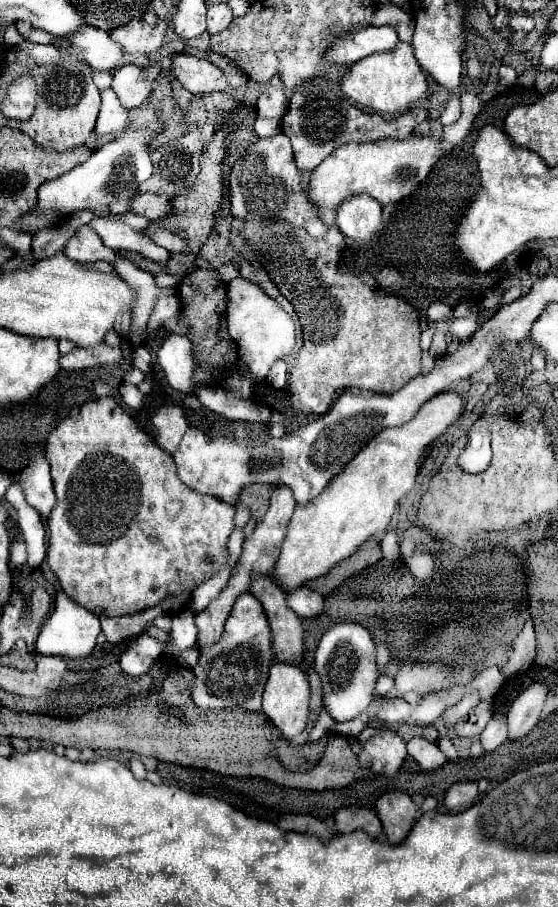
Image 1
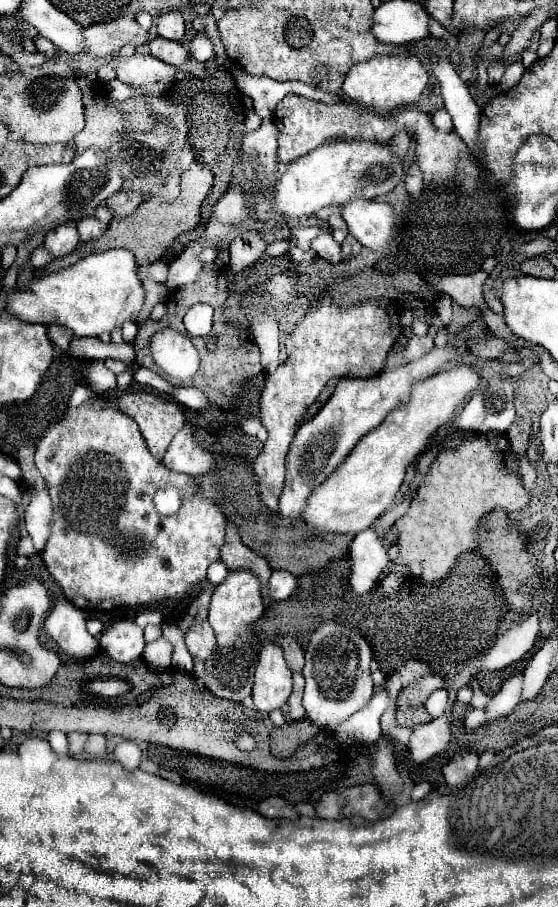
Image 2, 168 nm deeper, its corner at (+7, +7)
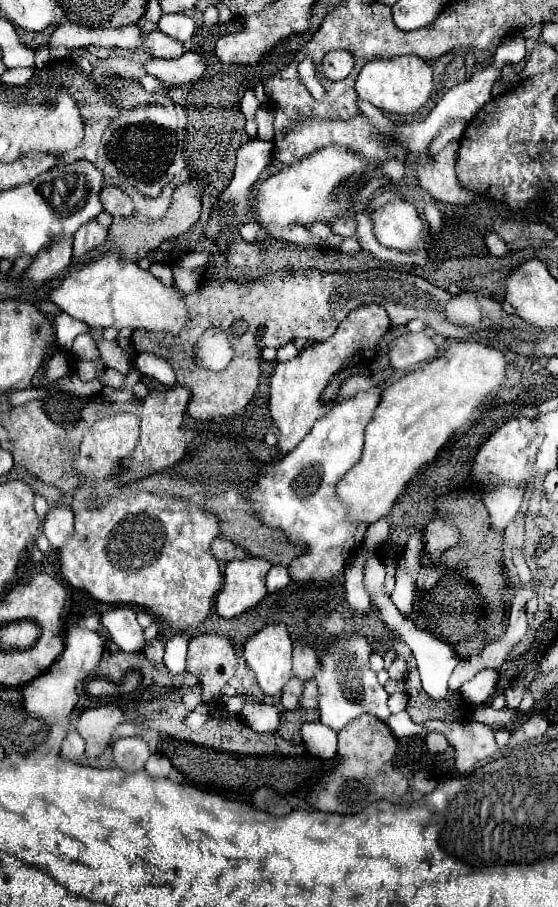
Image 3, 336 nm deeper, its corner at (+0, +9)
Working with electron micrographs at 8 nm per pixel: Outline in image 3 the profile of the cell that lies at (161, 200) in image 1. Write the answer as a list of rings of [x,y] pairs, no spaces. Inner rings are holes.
[[[105,186],[99,192],[99,200],[103,204],[103,210],[111,216],[131,216],[133,214],[131,198],[117,186]]]

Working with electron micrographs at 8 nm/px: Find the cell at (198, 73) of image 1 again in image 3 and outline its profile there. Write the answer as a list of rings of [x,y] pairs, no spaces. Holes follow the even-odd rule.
[[[159,30],[147,34],[147,36],[143,38],[141,48],[143,48],[147,54],[151,54],[153,58],[179,58],[179,56],[185,52],[185,48],[183,48],[181,42],[165,36],[165,34],[161,34]]]

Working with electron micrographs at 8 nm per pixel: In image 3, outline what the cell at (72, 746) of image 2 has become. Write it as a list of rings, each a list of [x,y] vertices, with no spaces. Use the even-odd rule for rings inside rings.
[[[101,706],[85,710],[77,720],[77,732],[83,736],[87,744],[85,756],[87,758],[101,756],[113,736],[113,730],[109,726],[119,726],[121,722],[125,722],[125,714],[117,706]]]

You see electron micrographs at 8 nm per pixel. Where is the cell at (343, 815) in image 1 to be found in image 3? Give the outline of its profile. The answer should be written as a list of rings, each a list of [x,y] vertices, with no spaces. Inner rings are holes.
[[[363,714],[343,732],[339,732],[339,746],[337,746],[339,762],[329,774],[325,774],[311,788],[307,796],[307,804],[321,812],[357,814],[369,804],[383,798],[391,802],[399,802],[405,796],[409,784],[407,778],[401,772],[397,772],[391,764],[395,750],[397,750],[397,740],[387,728],[387,724],[375,716]]]

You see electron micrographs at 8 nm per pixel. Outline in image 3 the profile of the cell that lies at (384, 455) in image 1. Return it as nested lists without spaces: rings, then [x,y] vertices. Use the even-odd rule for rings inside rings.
[[[453,342],[439,358],[429,360],[423,370],[413,370],[389,384],[375,408],[373,420],[365,428],[365,448],[361,462],[337,484],[337,496],[349,510],[351,520],[367,524],[387,516],[415,472],[431,462],[451,434],[469,416],[491,400],[505,380],[507,358],[491,344]]]

